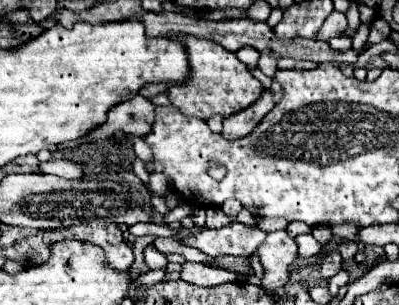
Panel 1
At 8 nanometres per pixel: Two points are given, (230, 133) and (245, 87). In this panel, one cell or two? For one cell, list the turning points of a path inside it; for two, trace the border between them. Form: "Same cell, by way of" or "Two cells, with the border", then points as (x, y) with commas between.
Two cells, with the border (223, 119), (230, 117), (233, 113), (246, 109), (249, 105), (255, 104), (255, 101), (259, 100), (264, 89)

